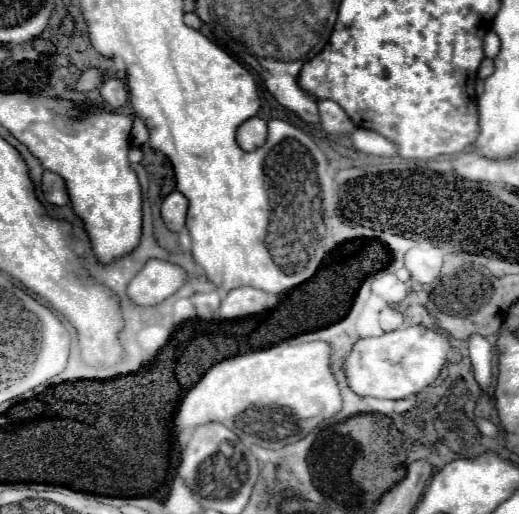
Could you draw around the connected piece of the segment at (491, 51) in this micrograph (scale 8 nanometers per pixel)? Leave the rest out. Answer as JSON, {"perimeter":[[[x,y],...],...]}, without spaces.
{"perimeter":[[[488,32],[483,39],[483,50],[485,57],[494,58],[498,54],[498,36],[494,32]]]}

